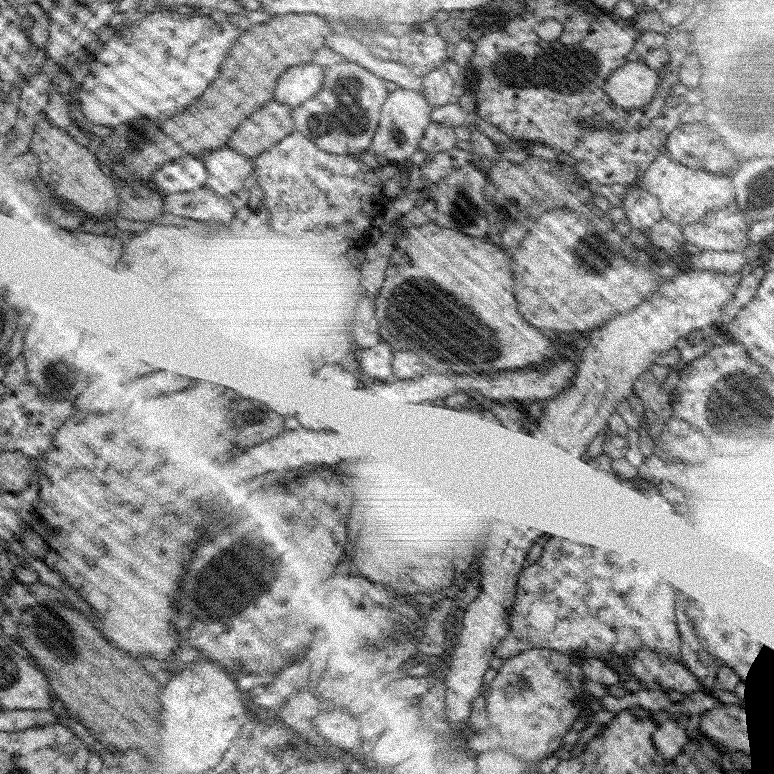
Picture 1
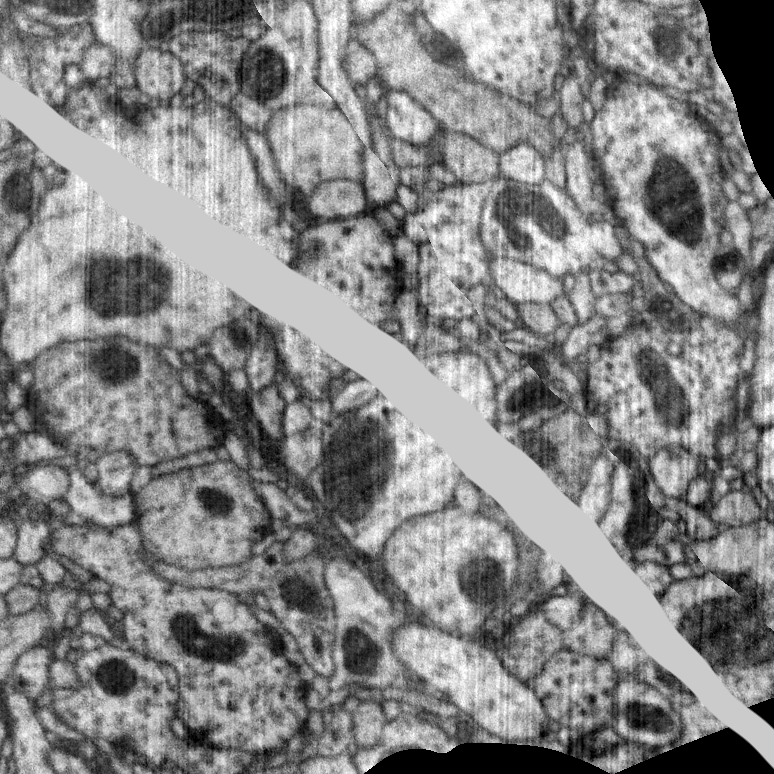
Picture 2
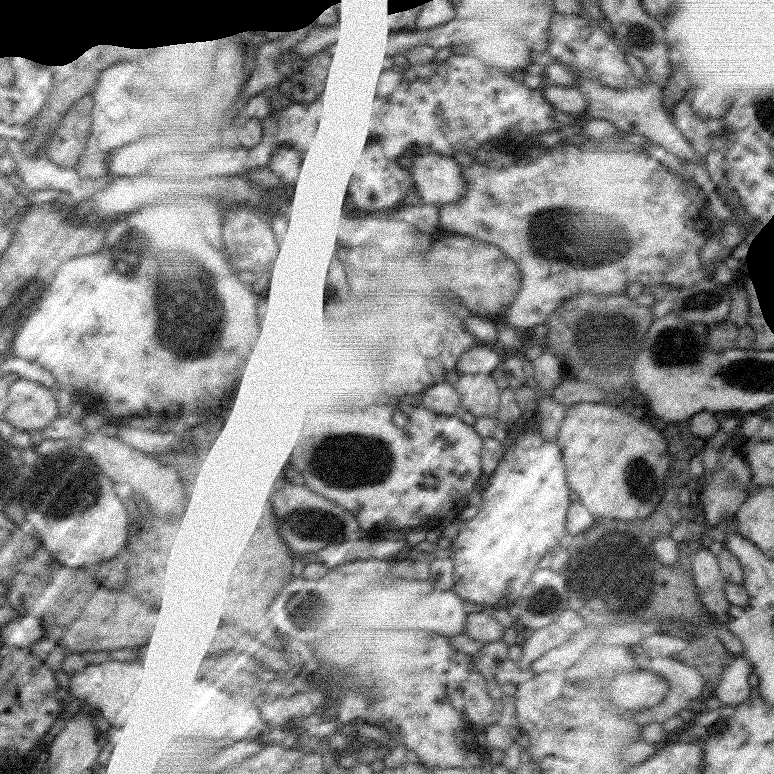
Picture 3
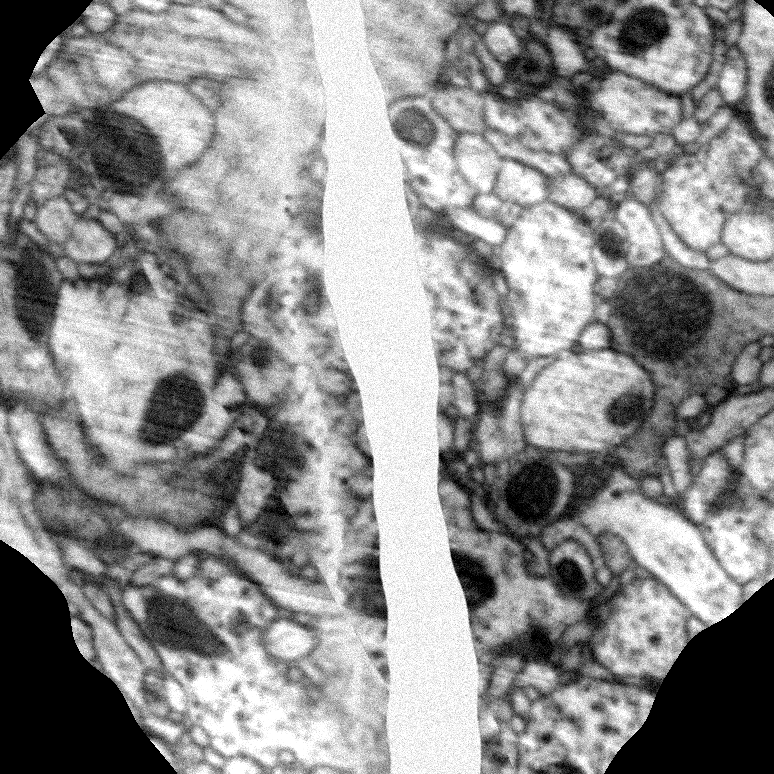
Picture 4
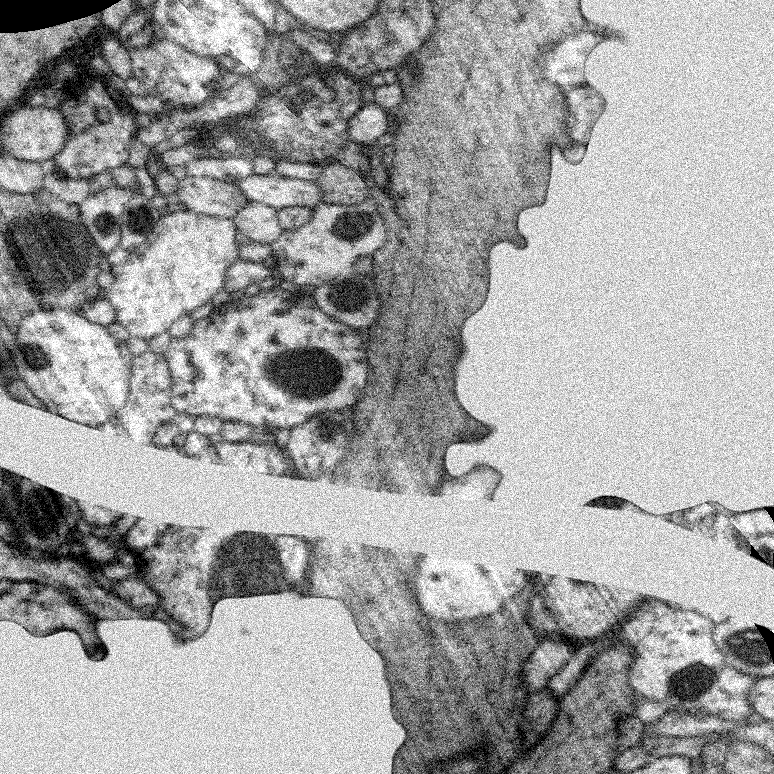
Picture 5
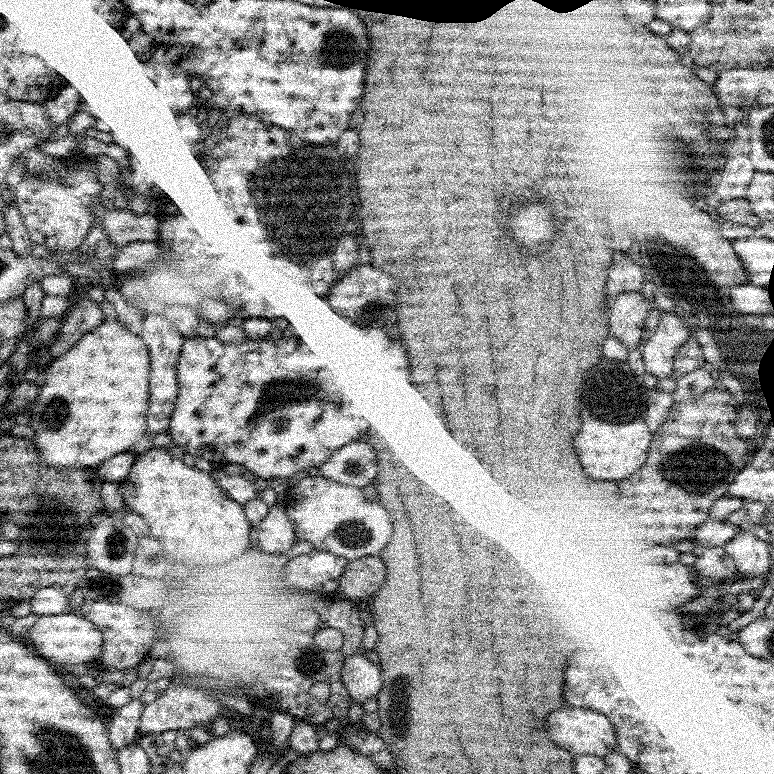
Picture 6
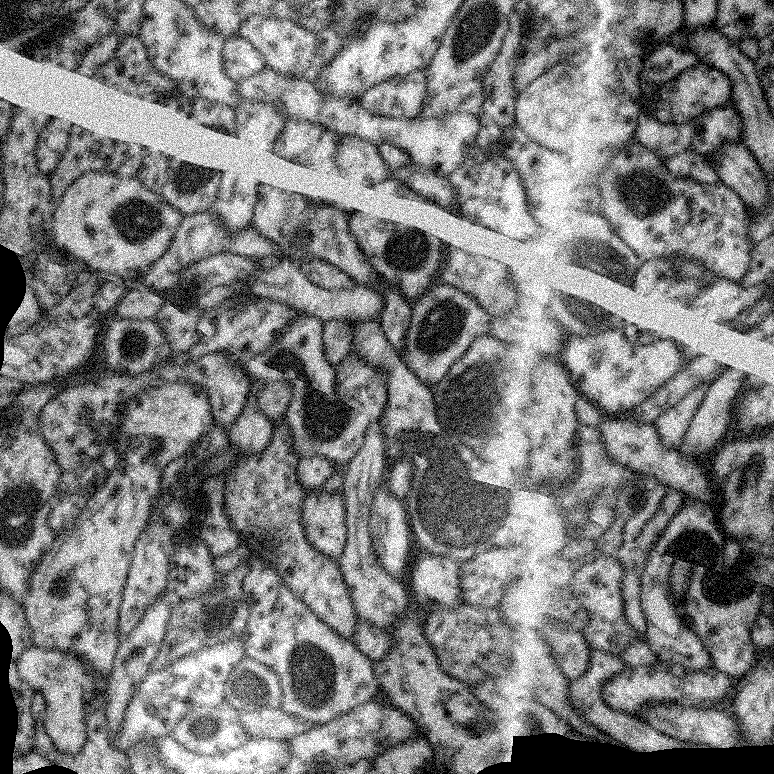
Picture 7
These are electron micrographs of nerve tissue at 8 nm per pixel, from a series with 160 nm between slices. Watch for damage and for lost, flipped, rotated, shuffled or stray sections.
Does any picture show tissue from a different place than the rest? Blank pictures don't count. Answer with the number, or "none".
7

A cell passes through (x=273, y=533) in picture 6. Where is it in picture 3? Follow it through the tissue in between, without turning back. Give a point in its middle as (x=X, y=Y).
(x=438, y=610)

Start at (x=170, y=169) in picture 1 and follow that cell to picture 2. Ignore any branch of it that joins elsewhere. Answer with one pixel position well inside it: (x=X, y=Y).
(x=407, y=121)

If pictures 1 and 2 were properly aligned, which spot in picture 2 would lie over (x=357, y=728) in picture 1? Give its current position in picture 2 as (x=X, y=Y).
(x=16, y=525)

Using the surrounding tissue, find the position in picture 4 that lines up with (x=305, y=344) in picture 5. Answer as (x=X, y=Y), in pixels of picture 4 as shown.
(x=312, y=274)

